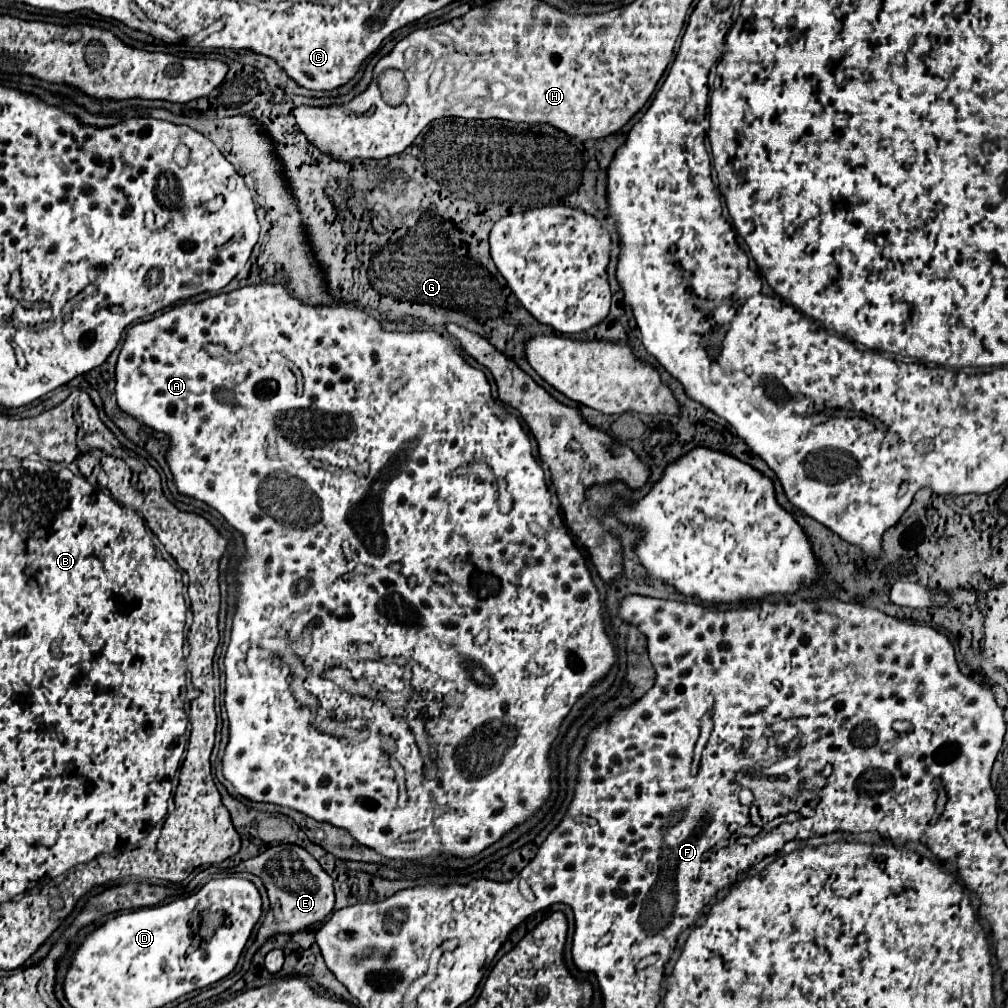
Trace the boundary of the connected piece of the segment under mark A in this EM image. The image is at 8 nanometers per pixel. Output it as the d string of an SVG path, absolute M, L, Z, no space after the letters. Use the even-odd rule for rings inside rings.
M255 284L255 286L245 286L245 288L237 288L237 290L233 290L233 292L229 292L229 294L217 294L217 296L211 296L211 298L207 298L207 300L203 300L203 302L197 302L197 304L195 304L195 302L183 302L183 304L177 304L177 306L173 306L173 308L171 308L171 310L167 310L167 312L163 312L163 314L159 314L159 316L155 316L155 318L151 318L151 320L147 320L147 322L139 322L139 324L135 324L135 326L133 326L133 328L129 328L129 332L127 332L127 336L125 336L125 344L123 344L123 348L121 348L121 354L119 354L119 360L117 360L117 368L115 368L115 398L117 398L117 406L119 406L119 408L121 408L121 410L123 410L123 412L125 412L125 414L129 414L129 416L131 416L131 418L135 418L135 420L137 420L137 422L139 422L139 424L143 424L143 426L147 426L147 428L151 428L151 430L155 430L155 432L163 432L163 434L167 434L167 436L169 436L169 452L167 452L167 454L165 454L165 460L167 460L167 464L169 464L169 468L171 468L171 474L173 474L173 482L175 482L175 486L177 486L177 492L179 492L179 494L183 494L183 496L191 496L191 498L197 498L197 500L203 500L203 502L205 502L205 504L207 504L207 506L211 506L211 508L213 508L213 510L217 510L217 512L219 512L219 514L221 514L221 516L223 516L223 518L225 518L225 522L227 522L227 524L229 524L229 526L233 526L233 528L235 528L235 530L237 530L237 532L241 532L241 534L243 534L243 542L245 542L245 552L243 552L243 560L245 560L245 562L241 562L241 560L239 560L239 564L237 564L237 568L235 568L235 580L237 580L237 584L239 584L239 588L237 588L237 594L235 594L235 598L237 598L237 612L235 612L235 618L233 618L233 628L231 628L231 642L229 642L229 648L227 648L227 654L225 654L225 678L227 678L227 680L225 680L225 710L227 710L227 718L229 718L229 742L227 742L227 748L225 748L225 754L223 754L223 760L221 760L221 766L223 766L223 776L225 776L225 780L227 780L227 782L231 782L231 784L233 784L233 788L235 788L235 792L237 792L237 796L241 796L241 798L245 798L245 800L251 800L251 802L269 802L269 804L275 804L275 806L283 806L283 808L291 808L291 810L297 810L297 812L301 812L301 814L305 814L305 816L307 816L307 818L311 818L311 820L315 820L315 822L327 822L327 824L331 824L331 826L335 826L335 828L341 828L341 830L345 830L345 832L349 832L349 836L351 836L351 838L353 838L353 840L355 840L355 842L357 842L357 844L361 844L361 846L367 846L367 848L371 848L371 850L375 850L375 852L377 852L377 854L381 854L381 856L385 856L385 858L391 858L391 860L421 860L421 858L429 858L429 856L449 856L449 858L473 858L473 856L477 856L477 854L479 854L479 852L483 852L483 850L485 850L485 848L489 848L489 846L491 846L491 844L495 844L495 842L497 842L497 840L499 840L499 838L501 838L501 836L505 836L505 834L507 834L507 832L511 832L511 830L513 830L513 828L515 828L515 826L519 826L519 824L523 824L523 822L525 822L525 820L529 820L529 818L531 818L531 816L533 816L533 814L537 814L537 812L539 812L539 810L541 810L541 808L543 808L543 804L545 804L545 802L547 802L547 800L549 800L549 796L551 796L551 784L549 784L549 780L551 780L551 762L549 762L549 750L551 750L551 744L553 744L553 740L555 740L555 738L557 738L557 734L559 734L559 728L561 728L561 724L563 724L563 720L565 720L565 716L567 716L567 714L569 714L569 710L571 710L571 708L573 708L573 704L575 704L575 702L577 702L577 700L579 700L579 698L581 698L581 696L583 696L583 694L587 694L587 692L589 692L589 690L591 690L591 688L593 688L593 686L597 686L597 684L599 684L599 682L601 682L601 680L603 680L603 678L605 678L605 676L607 676L607 672L609 672L609 670L611 670L611 668L613 668L613 666L615 666L615 662L617 662L617 658L615 658L615 650L613 650L613 644L611 644L611 640L609 640L609 636L607 636L607 632L605 632L605 626L603 626L603 612L601 612L601 596L599 596L599 592L597 592L597 588L595 588L595 584L593 584L593 580L591 580L591 572L589 572L589 568L587 568L587 560L585 560L585 556L583 556L583 554L581 554L581 552L579 552L579 548L577 548L577 546L575 546L575 542L573 542L573 540L571 540L571 536L569 536L569 530L567 530L567 526L565 526L565 522L563 522L563 518L561 518L561 514L559 514L559 510L557 510L557 508L555 508L555 506L553 506L553 502L551 502L551 494L549 494L549 488L547 488L547 482L545 482L545 472L543 472L543 468L541 468L541 466L539 466L539 462L537 462L537 460L535 460L535 458L533 458L533 450L531 450L531 442L529 442L529 436L527 436L527 432L525 432L525 430L523 430L523 426L521 426L521 422L519 422L519 418L517 418L517 416L515 416L515 414L513 414L513 412L509 412L509 410L507 410L507 408L505 408L505 406L503 406L503 404L497 404L497 400L495 400L495 398L493 398L493 396L491 396L491 386L489 386L489 382L487 382L487 378L485 378L485 374L483 374L483 370L479 370L479 368L473 368L473 366L471 366L471 364L467 364L467 362L465 362L465 358L463 358L463 354L461 354L461 350L459 350L459 348L457 348L457 346L455 346L455 344L451 344L451 342L449 342L449 340L447 340L447 338L443 338L443 336L441 336L441 334L437 334L437 332L435 332L435 330L409 330L409 332L401 332L401 330L395 330L395 332L391 332L391 330L383 330L383 326L381 326L381 324L379 324L379 320L377 320L377 318L373 318L373 316L369 316L369 314L365 314L365 312L363 312L363 310L357 310L357 308L349 308L349 306L341 306L341 304L337 304L337 306L309 306L309 304L303 304L303 302L301 302L301 300L297 300L297 298L295 298L295 296L293 296L293 294L291 294L291 292L289 292L289 290L287 290L287 288L285 288L285 286L281 286L281 284ZM283 632L293 632L293 634L301 634L301 632L304 632L304 633L303 633L303 635L302 635L302 636L301 636L301 637L300 637L300 638L298 638L298 639L297 639L297 640L296 640L296 641L295 641L295 642L294 642L294 643L293 643L293 644L292 644L292 647L293 647L293 649L294 649L294 651L295 651L295 653L296 653L296 655L297 655L297 656L298 656L298 657L299 657L299 658L300 658L300 659L301 659L301 660L302 660L302 661L303 661L303 663L304 663L304 664L305 664L305 666L306 666L306 667L307 667L307 668L308 668L308 669L309 669L309 672L308 672L308 674L307 674L307 676L306 676L306 678L305 678L305 681L304 681L304 688L305 688L305 689L306 689L306 690L308 690L308 691L309 691L309 692L310 692L310 693L312 693L312 694L313 694L313 695L314 695L314 696L315 696L315 697L316 697L316 698L317 698L317 699L318 699L318 701L319 701L319 708L318 708L318 713L317 713L317 716L316 716L316 718L315 718L315 721L323 721L323 719L327 719L327 718L328 718L328 719L329 719L329 718L331 718L331 714L332 714L332 718L331 718L331 719L334 719L334 734L321 734L321 732L317 732L317 730L313 730L313 728L311 728L311 724L310 724L310 720L311 720L311 718L310 718L310 716L307 716L307 710L305 710L305 708L301 708L301 706L299 706L299 704L297 704L297 700L295 700L295 698L293 698L293 692L291 692L291 684L289 684L289 668L287 668L287 666L285 666L285 664L281 664L281 662L279 662L279 658L275 658L275 656L273 656L273 654L263 654L263 656L261 656L261 658L259 658L259 666L257 666L257 668L253 668L253 666L247 666L247 664L245 664L245 670L239 670L239 662L241 662L241 660L243 660L243 662L247 662L247 652L245 652L245 654L243 654L243 652L241 652L241 646L243 646L243 644L249 644L249 646L251 646L251 644L255 644L255 640L259 640L259 638L277 638L277 636L283 636ZM337 666L339 666L339 668L345 668L345 669L348 669L348 670L349 670L349 672L350 672L350 674L351 674L351 676L352 676L352 678L353 678L353 679L354 679L354 680L355 680L355 681L359 681L359 684L360 684L360 686L363 686L363 688L364 688L364 689L359 689L359 694L360 694L360 693L361 693L361 692L366 692L366 696L367 696L367 697L363 697L363 696L351 696L351 695L350 695L350 694L348 694L348 693L347 693L347 692L345 692L345 691L343 691L343 690L342 690L342 689L341 689L341 688L340 688L340 687L338 687L338 686L337 686L337 685L336 685L336 684L335 684L335 683L333 683L333 682L332 682L332 680L331 680L331 679L329 679L329 678L327 678L327 677L323 677L323 676L322 676L322 672L323 672L323 671L324 671L324 670L327 670L327 669L329 669L329 668L337 668ZM404 689L405 689L405 691L416 691L416 692L418 692L418 693L419 693L419 694L420 694L420 695L421 695L421 698L409 698L409 699L408 699L408 702L407 702L407 703L402 703L402 705L399 705L399 707L398 707L398 708L397 708L397 709L396 709L396 710L395 710L395 711L393 711L393 710L391 710L391 709L390 709L390 708L389 708L389 707L388 707L388 705L387 705L387 702L386 702L386 701L385 701L385 693L383 693L383 692L385 692L385 691L389 691L389 692L391 692L391 693L392 693L392 694L397 694L397 693L401 693L401 692L402 692L402 691L403 691L403 690L404 690ZM372 697L376 697L376 698L377 698L377 699L378 699L378 714L371 714L371 716L372 716L372 717L370 717L370 716L369 716L369 714L370 714L370 712L371 712L371 711L369 711L369 710L371 710L371 708L372 708L372 706L373 706L373 702L375 702L375 701L373 701L373 700L372 700ZM416 719L420 719L420 722L419 722L419 723L421 723L421 719L423 719L423 720L424 720L424 722L425 722L425 729L426 729L426 731L427 731L427 734L428 734L428 735L429 735L429 740L428 740L428 742L429 742L429 744L430 744L430 746L431 746L431 749L432 749L432 750L434 750L434 751L435 751L435 754L434 754L434 755L433 755L433 757L432 757L432 758L433 758L433 761L434 761L434 762L435 762L435 764L436 764L436 766L437 766L437 775L436 775L436 778L434 778L434 779L432 779L432 780L426 780L426 779L425 779L425 777L424 777L424 772L425 772L425 766L424 766L424 762L423 762L423 758L422 758L422 756L421 756L421 754L420 754L420 751L419 751L419 748L418 748L418 745L417 745L417 743L416 743L416 738L415 738L415 735L414 735L414 732L413 732L413 731L412 731L412 729L411 729L411 728L410 728L410 727L409 727L409 722L415 722L415 723L417 723L417 722L416 722ZM354 721L355 721L355 723L356 723L356 724L357 724L357 722L358 722L358 728L359 728L359 729L362 729L362 728L364 728L364 727L367 727L367 728L368 728L368 729L370 729L370 730L371 730L371 731L372 731L372 732L371 732L371 733L370 733L370 734L369 734L369 737L368 737L368 739L367 739L367 740L366 740L366 742L349 742L349 726L350 726L350 725L349 725L349 722L353 722L353 723L354 723Z

